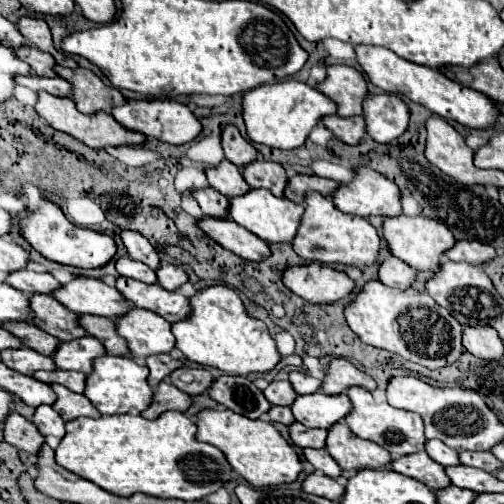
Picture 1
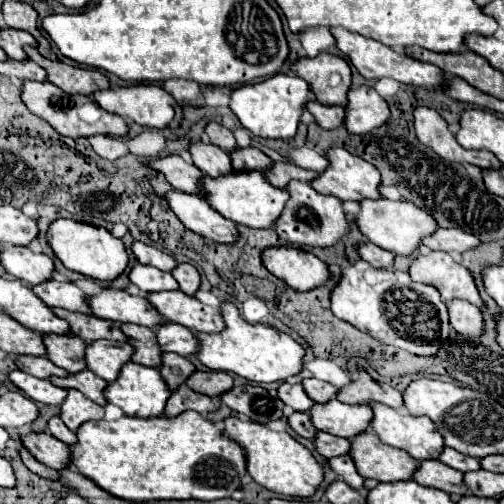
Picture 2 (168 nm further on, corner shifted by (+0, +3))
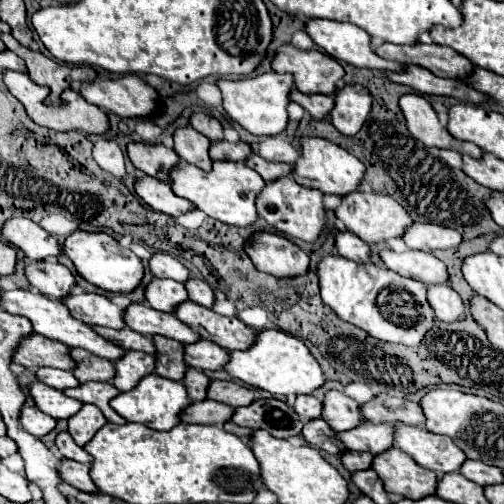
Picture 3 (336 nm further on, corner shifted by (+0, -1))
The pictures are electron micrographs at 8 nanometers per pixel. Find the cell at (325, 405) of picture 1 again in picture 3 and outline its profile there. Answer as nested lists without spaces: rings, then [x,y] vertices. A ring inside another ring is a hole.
[[[366,420],[348,432],[340,432],[340,440],[348,450],[378,456],[380,452],[392,448],[392,428],[392,424],[372,424]]]

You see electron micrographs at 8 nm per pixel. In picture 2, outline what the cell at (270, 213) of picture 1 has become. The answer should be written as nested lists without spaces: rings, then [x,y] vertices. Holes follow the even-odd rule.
[[[232,172],[230,176],[222,178],[202,178],[202,192],[210,206],[220,212],[224,218],[244,224],[248,228],[274,228],[284,204],[288,202],[288,192],[274,188],[268,180],[258,172]]]

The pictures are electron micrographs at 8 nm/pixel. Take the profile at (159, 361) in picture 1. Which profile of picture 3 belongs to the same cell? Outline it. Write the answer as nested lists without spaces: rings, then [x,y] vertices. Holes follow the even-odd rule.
[[[188,368],[186,376],[184,376],[184,386],[188,390],[188,396],[192,402],[200,402],[206,398],[206,390],[208,390],[208,384],[210,384],[210,378],[200,372],[200,370],[194,370],[194,368]]]

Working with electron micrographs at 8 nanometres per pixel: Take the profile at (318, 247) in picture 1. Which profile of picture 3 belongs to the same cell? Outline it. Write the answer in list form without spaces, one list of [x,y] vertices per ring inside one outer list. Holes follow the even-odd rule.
[[[290,176],[276,178],[272,182],[266,182],[266,186],[256,196],[256,210],[258,216],[266,218],[266,222],[280,234],[286,234],[290,238],[300,238],[306,242],[316,242],[316,238],[324,230],[326,212],[322,206],[322,192],[304,188],[296,184]]]

